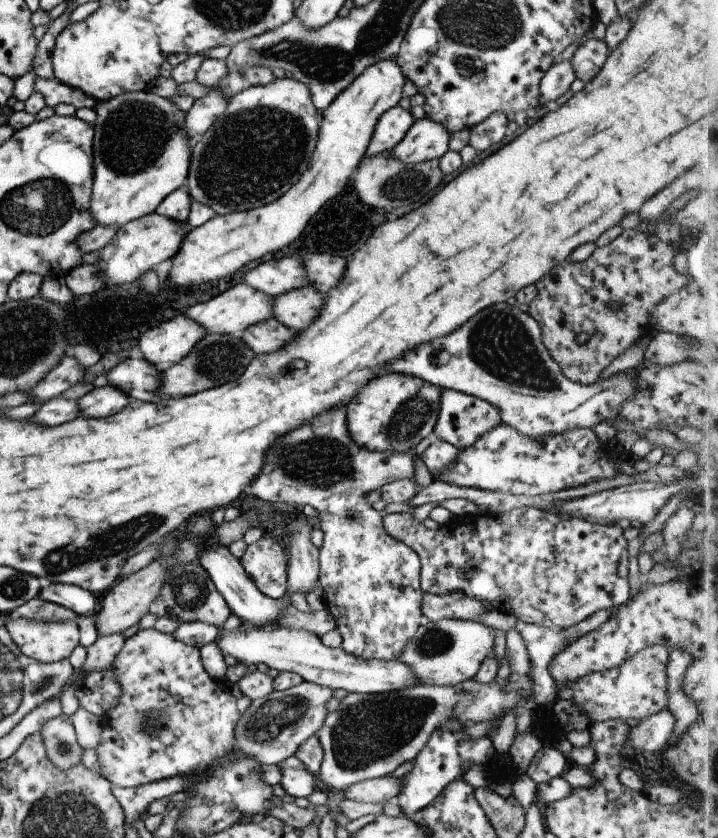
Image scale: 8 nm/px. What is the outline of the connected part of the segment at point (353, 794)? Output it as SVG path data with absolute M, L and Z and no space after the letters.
M386 775L380 778L362 780L362 782L356 782L350 788L346 788L342 794L344 794L345 799L350 799L358 803L385 805L389 800L400 794L402 778L404 776L394 778Z

